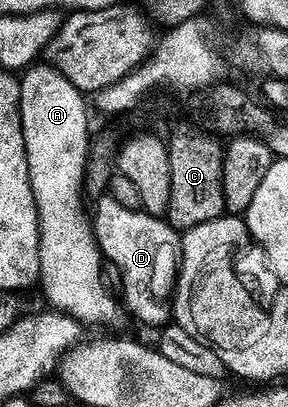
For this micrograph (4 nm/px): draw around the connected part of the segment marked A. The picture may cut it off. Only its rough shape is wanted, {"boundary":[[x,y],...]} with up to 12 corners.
{"boundary":[[24,69],[39,288],[82,325],[123,314],[83,199],[86,97]]}

